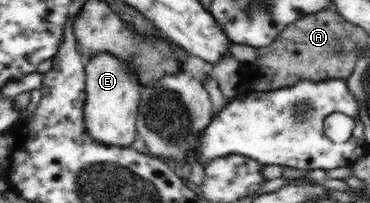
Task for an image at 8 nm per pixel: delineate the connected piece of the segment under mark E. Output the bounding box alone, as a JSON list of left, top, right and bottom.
[84,52,143,147]

